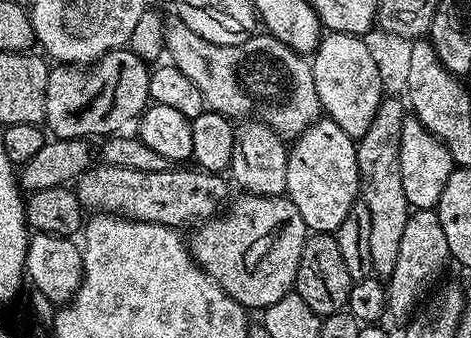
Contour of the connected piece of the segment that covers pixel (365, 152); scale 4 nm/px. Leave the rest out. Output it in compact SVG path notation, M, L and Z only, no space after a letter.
M382 98L375 121L371 121L371 129L356 140L361 178L359 199L367 205L367 213L371 213L371 265L373 275L377 277L388 277L395 269L403 231L411 214L407 196L403 194L403 176L399 174L399 133L403 133L405 118L407 107L402 100L400 103L397 99Z

